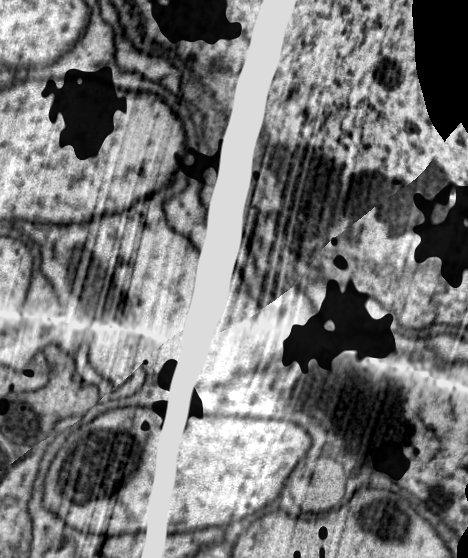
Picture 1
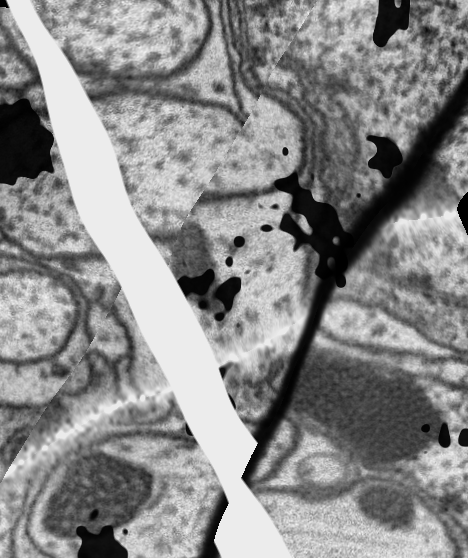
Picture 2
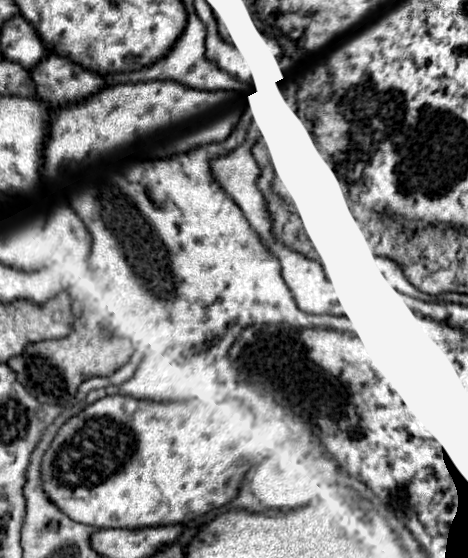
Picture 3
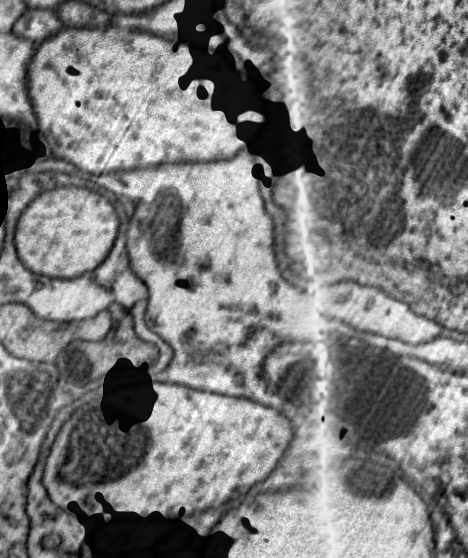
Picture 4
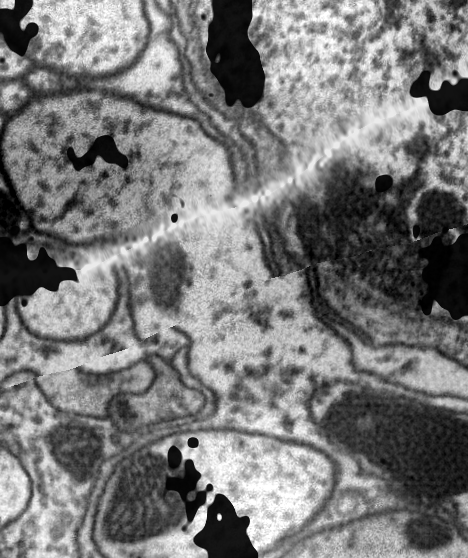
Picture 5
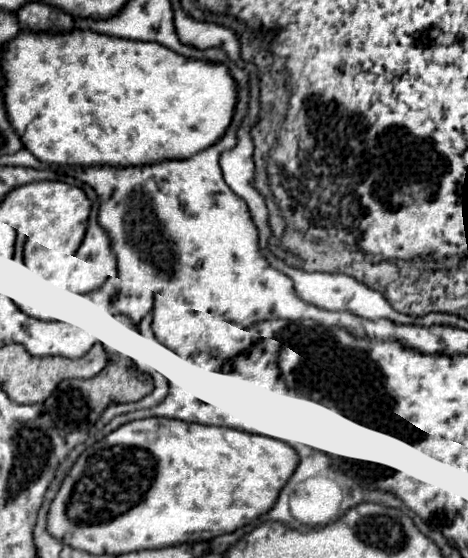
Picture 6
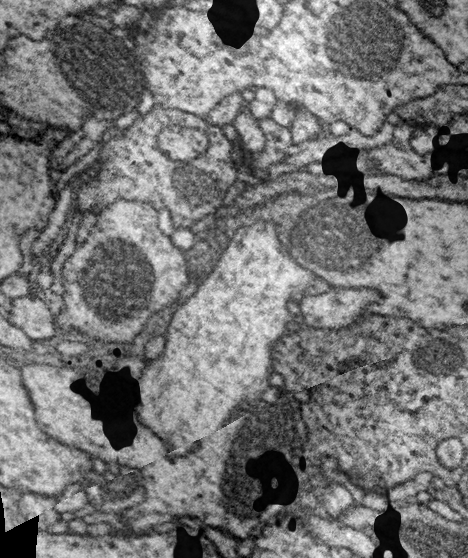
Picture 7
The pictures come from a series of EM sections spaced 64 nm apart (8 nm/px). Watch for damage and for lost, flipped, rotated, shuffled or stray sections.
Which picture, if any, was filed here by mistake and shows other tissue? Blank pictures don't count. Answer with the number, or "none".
7

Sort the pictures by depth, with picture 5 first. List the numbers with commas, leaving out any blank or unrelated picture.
5, 4, 2, 6, 1, 3

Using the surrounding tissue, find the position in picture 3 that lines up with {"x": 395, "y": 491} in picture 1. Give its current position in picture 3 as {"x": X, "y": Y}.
{"x": 355, "y": 485}

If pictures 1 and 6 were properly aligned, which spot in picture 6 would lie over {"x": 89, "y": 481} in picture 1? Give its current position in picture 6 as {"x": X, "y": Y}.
{"x": 107, "y": 499}

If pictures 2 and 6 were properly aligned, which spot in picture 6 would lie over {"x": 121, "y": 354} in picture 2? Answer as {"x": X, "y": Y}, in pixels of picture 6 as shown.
{"x": 143, "y": 309}

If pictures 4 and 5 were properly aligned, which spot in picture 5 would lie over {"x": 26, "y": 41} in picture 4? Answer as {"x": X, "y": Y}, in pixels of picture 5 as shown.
{"x": 1, "y": 116}

